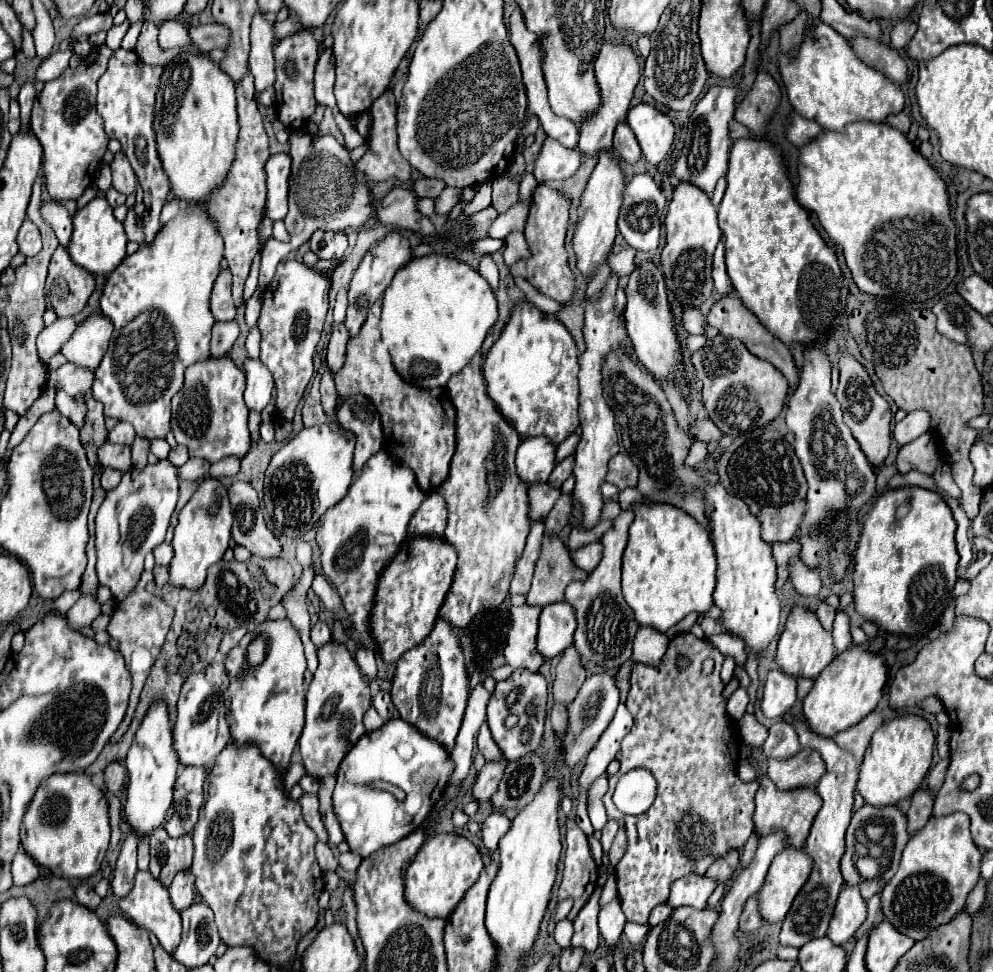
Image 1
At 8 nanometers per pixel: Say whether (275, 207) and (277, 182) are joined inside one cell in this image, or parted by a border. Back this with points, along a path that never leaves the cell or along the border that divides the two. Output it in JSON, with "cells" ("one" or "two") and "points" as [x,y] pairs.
{"cells":"one","points":[[274,194]]}

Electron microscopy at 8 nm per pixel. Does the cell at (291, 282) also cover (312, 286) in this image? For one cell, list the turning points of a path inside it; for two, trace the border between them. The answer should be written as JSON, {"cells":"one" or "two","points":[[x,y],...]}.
{"cells":"one","points":[[301,282]]}

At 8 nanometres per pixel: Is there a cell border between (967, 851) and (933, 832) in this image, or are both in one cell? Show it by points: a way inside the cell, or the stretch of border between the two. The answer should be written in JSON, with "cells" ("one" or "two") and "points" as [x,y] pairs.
{"cells":"one","points":[[959,844],[944,842]]}

